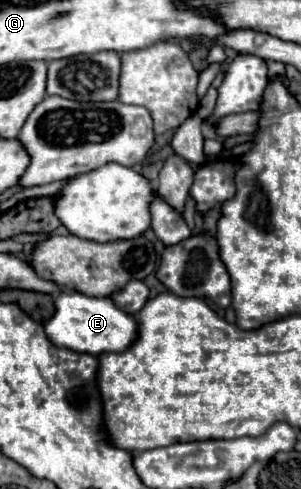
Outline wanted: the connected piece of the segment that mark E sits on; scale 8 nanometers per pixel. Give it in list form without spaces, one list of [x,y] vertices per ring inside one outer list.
[[[60,293],[54,299],[56,313],[44,325],[48,339],[58,347],[68,347],[78,353],[102,355],[102,353],[122,353],[138,339],[138,321],[132,313],[122,311],[110,297],[86,297],[80,293]]]

